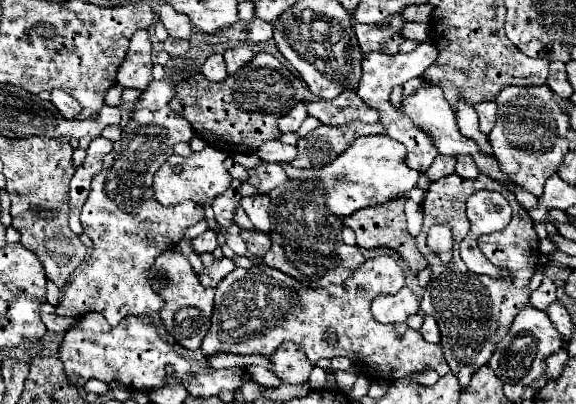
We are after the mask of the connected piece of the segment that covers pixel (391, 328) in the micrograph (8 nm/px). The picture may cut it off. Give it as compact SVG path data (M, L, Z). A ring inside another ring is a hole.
M379 254L369 258L339 286L309 288L299 280L269 268L265 264L253 268L235 268L223 278L219 286L219 296L223 294L223 324L213 324L203 338L203 356L213 354L263 354L271 356L281 342L289 340L303 348L311 364L321 358L347 356L357 370L369 372L371 378L381 378L393 382L405 378L411 372L423 372L427 368L437 370L445 376L451 368L443 358L439 344L429 344L423 340L419 330L407 324L379 324L371 316L371 302L379 294L395 294L405 286L405 270L401 260L393 254ZM333 330L337 334L337 346L325 342L325 332Z

